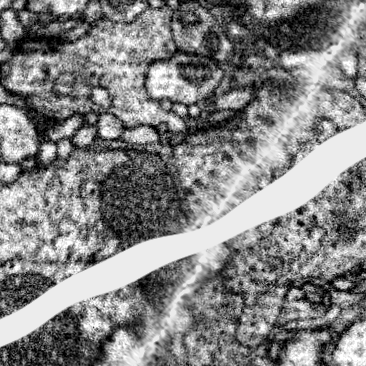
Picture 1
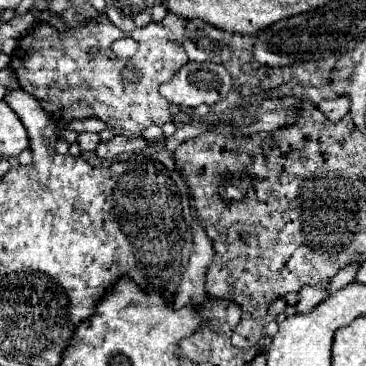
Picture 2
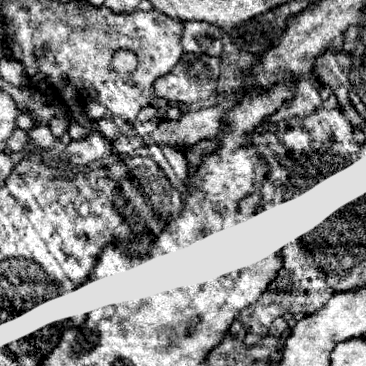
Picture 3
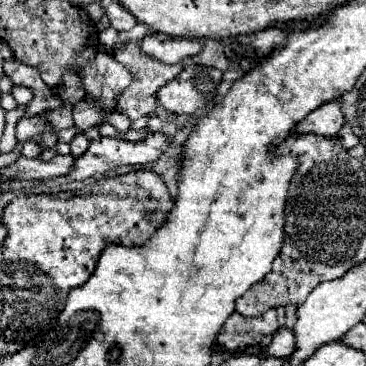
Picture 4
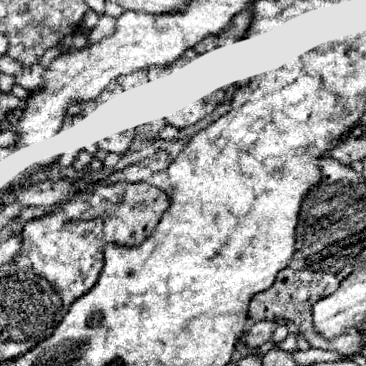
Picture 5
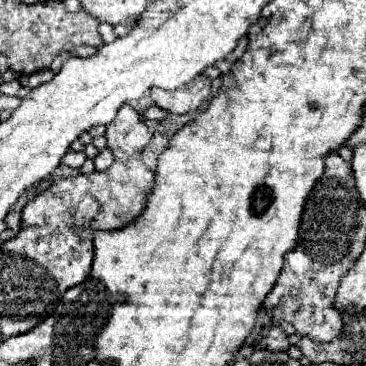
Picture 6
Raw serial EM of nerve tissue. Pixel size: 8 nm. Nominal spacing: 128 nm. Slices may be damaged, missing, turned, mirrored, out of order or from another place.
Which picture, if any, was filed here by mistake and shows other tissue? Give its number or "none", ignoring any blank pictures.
none

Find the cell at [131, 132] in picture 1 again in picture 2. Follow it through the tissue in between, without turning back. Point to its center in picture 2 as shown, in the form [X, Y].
[117, 146]

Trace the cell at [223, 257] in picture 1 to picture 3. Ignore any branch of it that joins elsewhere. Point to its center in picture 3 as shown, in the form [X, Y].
[179, 164]

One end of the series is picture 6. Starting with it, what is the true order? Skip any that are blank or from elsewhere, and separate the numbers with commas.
6, 5, 4, 3, 2, 1

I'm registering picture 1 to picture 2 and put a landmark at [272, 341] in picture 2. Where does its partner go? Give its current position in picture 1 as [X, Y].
[277, 339]

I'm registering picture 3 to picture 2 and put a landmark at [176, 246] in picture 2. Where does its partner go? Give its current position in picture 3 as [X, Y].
[169, 230]

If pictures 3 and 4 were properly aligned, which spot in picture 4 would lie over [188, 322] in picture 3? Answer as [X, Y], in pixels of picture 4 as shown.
[182, 309]

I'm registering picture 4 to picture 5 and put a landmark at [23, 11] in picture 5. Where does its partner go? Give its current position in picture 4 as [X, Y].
[29, 24]

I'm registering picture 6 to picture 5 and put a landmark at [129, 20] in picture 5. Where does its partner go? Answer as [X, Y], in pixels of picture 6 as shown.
[137, 38]

